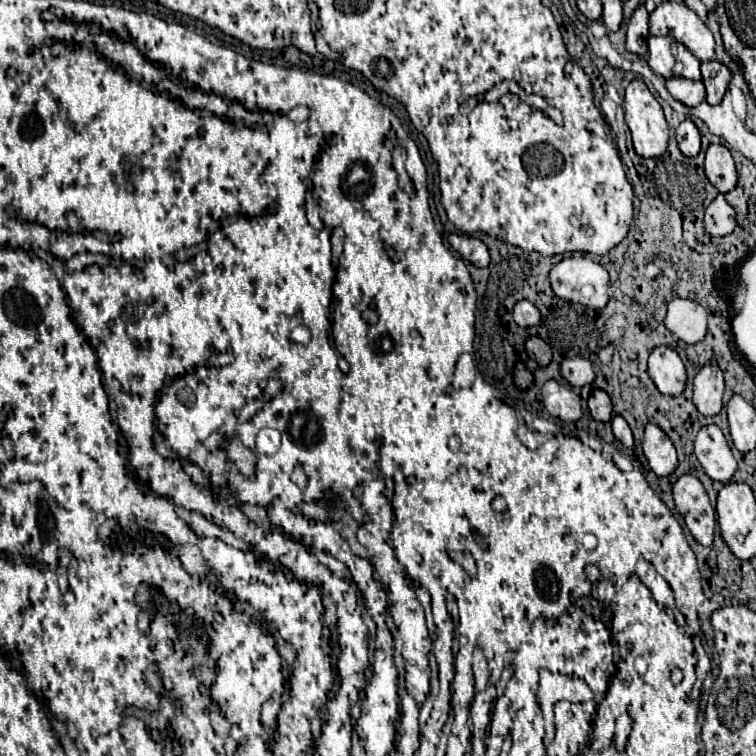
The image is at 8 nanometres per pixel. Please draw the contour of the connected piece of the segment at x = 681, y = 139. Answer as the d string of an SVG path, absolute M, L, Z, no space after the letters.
M683 120L675 134L677 134L679 150L685 156L697 156L699 154L699 150L701 150L701 136L699 136L699 130L695 128L695 124L691 120Z

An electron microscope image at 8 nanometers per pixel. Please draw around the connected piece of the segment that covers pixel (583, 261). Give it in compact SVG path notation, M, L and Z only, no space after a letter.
M565 256L551 268L551 288L559 298L587 308L605 308L609 300L609 274L589 256Z

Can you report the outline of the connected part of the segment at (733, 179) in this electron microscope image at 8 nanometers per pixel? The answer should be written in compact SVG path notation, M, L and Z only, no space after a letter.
M711 144L705 154L705 174L709 182L721 192L727 194L737 184L737 172L731 152L723 144Z

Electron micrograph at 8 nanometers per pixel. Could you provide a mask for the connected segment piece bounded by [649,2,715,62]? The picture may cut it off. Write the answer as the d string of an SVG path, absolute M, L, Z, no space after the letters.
M661 2L649 14L649 34L653 36L673 36L677 42L685 44L693 56L701 62L713 60L715 40L705 24L697 18L693 10L677 2Z

